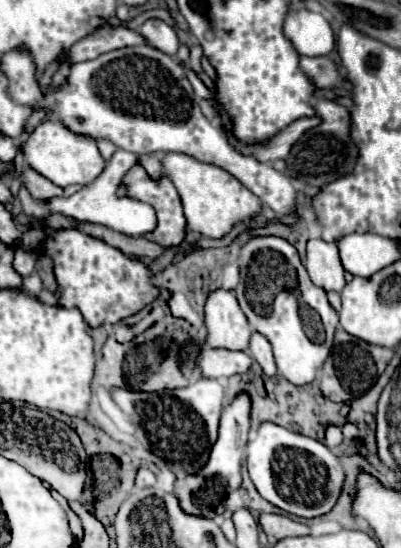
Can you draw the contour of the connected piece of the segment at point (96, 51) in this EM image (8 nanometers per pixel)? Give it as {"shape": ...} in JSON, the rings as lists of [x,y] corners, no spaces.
{"shape":[[[103,25],[97,31],[93,31],[91,35],[87,35],[85,39],[77,41],[71,49],[69,49],[69,63],[83,63],[83,61],[91,61],[103,53],[109,53],[113,49],[121,49],[127,45],[139,45],[145,43],[143,37],[139,37],[135,31],[127,29],[127,27],[111,27],[111,25]]]}

